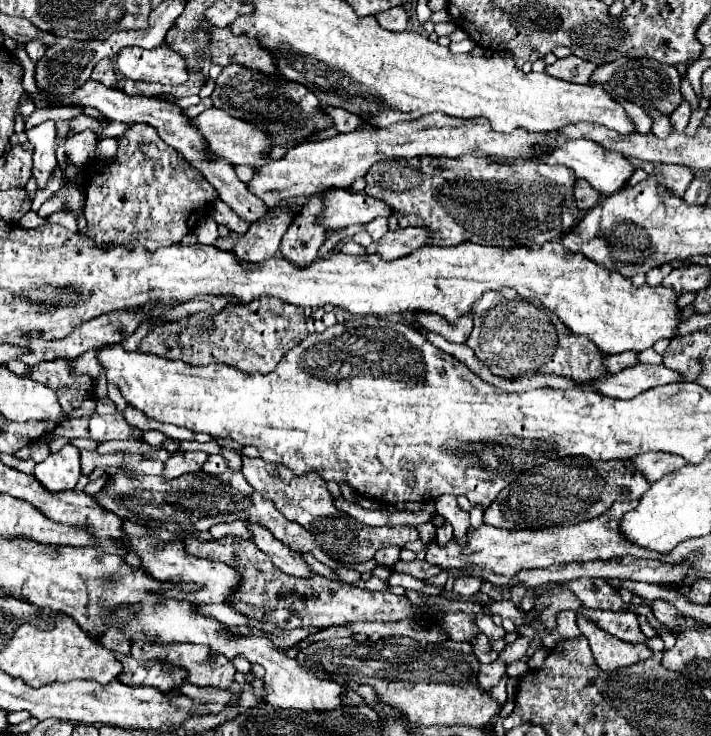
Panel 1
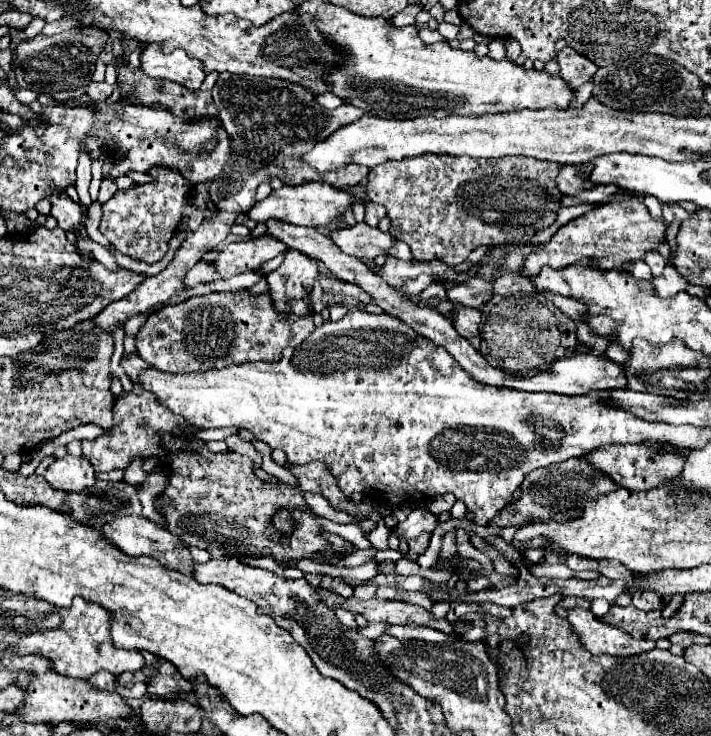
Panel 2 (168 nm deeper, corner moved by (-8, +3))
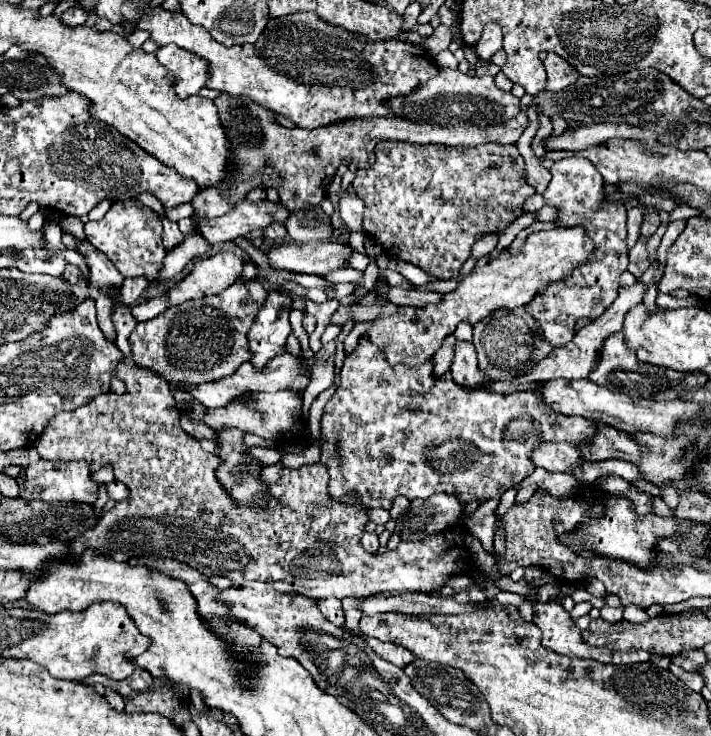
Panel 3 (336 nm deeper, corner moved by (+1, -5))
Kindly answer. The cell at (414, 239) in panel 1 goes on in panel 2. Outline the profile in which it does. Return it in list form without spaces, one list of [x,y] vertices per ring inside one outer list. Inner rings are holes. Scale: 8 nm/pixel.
[[[366,224],[336,230],[330,238],[336,246],[340,246],[342,252],[360,260],[364,258],[374,260],[378,256],[386,256],[392,244],[398,242],[390,232],[382,232],[380,228],[372,228]]]

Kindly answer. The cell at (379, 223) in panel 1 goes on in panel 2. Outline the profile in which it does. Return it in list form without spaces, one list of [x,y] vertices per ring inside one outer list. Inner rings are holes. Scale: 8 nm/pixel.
[[[374,202],[366,204],[366,224],[368,226],[378,226],[378,222],[386,216],[386,208]]]

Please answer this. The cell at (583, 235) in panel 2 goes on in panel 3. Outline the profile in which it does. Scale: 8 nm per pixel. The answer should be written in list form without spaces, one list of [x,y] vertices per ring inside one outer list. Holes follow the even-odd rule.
[[[553,228],[533,232],[527,236],[517,254],[501,250],[485,266],[475,266],[467,276],[461,276],[457,280],[457,288],[445,292],[439,304],[427,304],[423,308],[399,306],[395,314],[373,320],[363,336],[379,346],[389,364],[421,366],[433,358],[443,340],[455,332],[459,322],[469,322],[475,326],[495,310],[515,310],[529,304],[541,288],[569,276],[573,268],[587,262],[591,254],[593,242],[589,242],[583,228]]]

